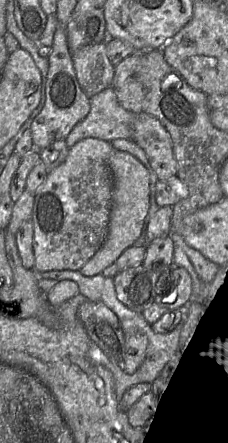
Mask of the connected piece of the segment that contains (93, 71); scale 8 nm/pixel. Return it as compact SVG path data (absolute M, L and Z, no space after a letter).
M106 42L73 50L71 59L77 81L89 99L112 86L114 65L107 57Z

